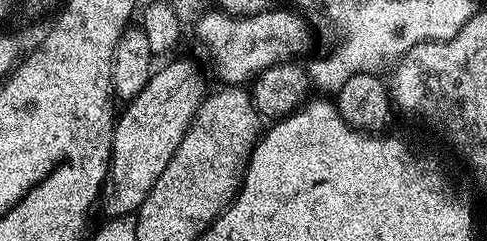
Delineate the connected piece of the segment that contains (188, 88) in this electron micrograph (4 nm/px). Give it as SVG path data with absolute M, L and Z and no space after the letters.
M179 59L176 63L167 63L163 68L152 74L151 80L141 89L135 99L122 108L121 114L115 120L113 145L111 146L111 169L107 173L107 181L101 192L102 198L107 199L107 215L130 215L138 212L139 206L145 201L149 189L157 185L157 177L165 173L165 165L169 165L169 157L177 153L177 145L181 145L181 137L189 129L197 109L203 104L209 94L209 86L203 80L199 67L187 59Z

